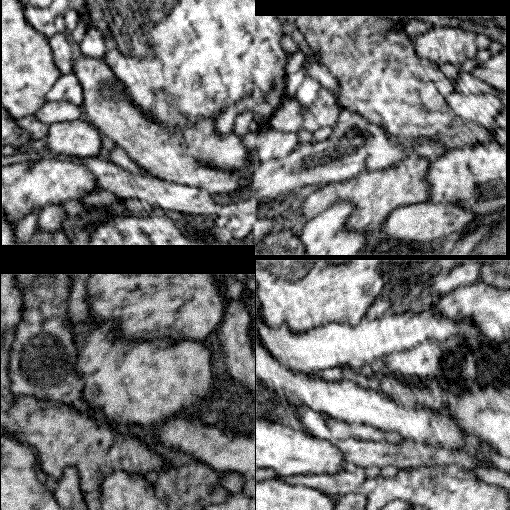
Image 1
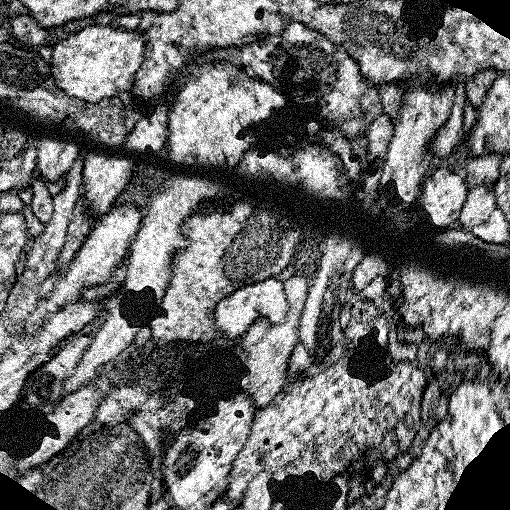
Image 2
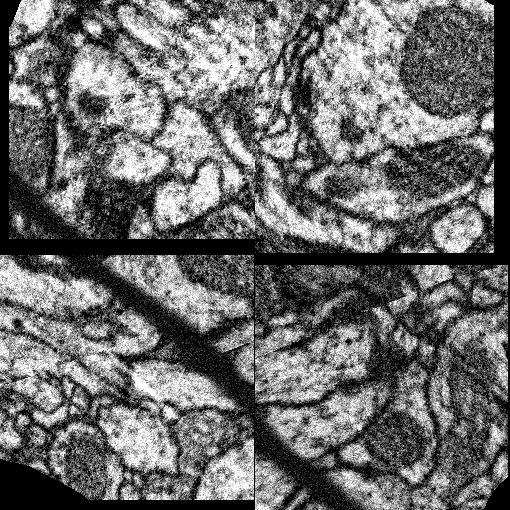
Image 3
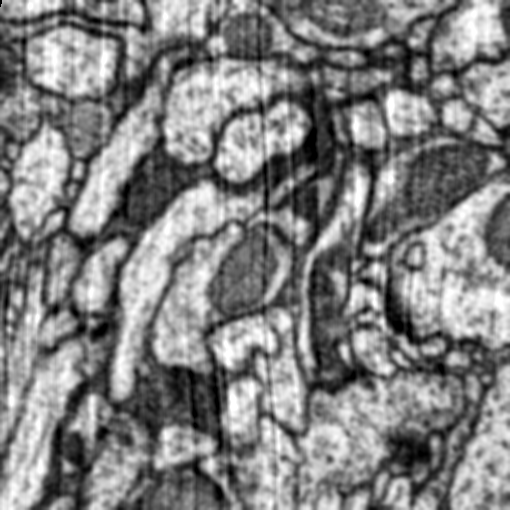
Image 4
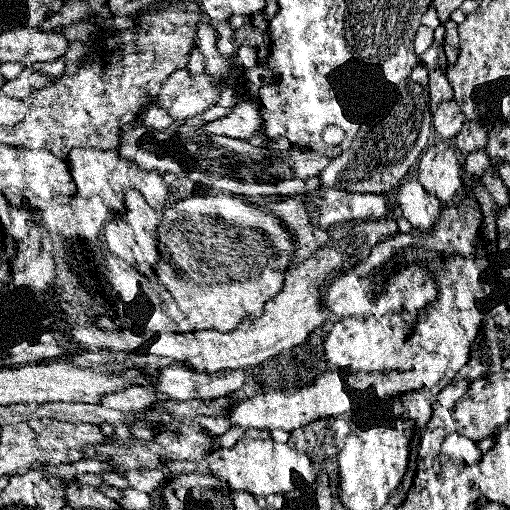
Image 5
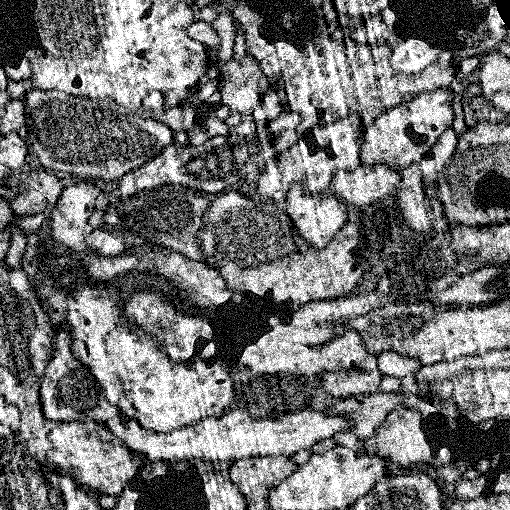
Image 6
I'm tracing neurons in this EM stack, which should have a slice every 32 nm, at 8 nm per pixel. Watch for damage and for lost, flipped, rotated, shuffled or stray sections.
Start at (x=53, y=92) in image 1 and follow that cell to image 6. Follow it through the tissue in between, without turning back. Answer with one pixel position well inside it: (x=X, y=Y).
(x=15, y=121)

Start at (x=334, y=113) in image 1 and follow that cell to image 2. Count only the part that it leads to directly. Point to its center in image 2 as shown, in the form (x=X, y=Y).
(x=357, y=328)

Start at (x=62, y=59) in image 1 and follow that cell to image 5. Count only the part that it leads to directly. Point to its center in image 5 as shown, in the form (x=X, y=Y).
(x=450, y=43)

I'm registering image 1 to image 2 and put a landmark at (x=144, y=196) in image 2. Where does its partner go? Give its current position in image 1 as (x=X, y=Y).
(x=275, y=402)

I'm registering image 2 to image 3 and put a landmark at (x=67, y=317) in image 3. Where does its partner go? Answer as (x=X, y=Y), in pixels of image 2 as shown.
(x=35, y=319)

